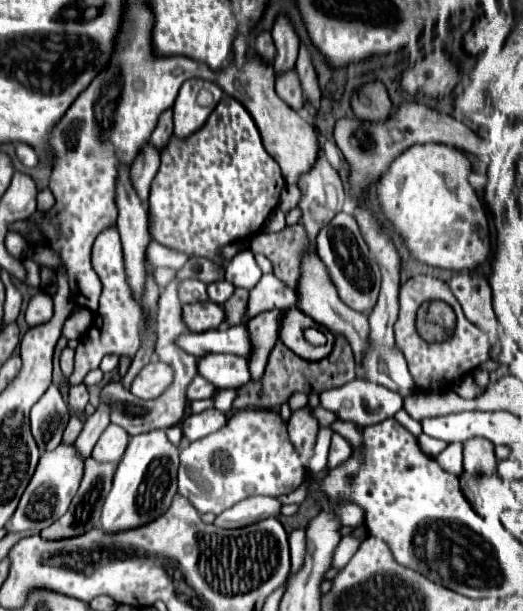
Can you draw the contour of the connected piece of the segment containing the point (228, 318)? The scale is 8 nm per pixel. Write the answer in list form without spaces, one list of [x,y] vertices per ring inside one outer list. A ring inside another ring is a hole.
[[[235,288],[233,296],[227,300],[227,304],[223,304],[223,310],[225,310],[225,326],[235,326],[235,324],[241,324],[241,318],[243,318],[243,308],[247,306],[247,296],[249,292],[247,290],[239,290]]]

